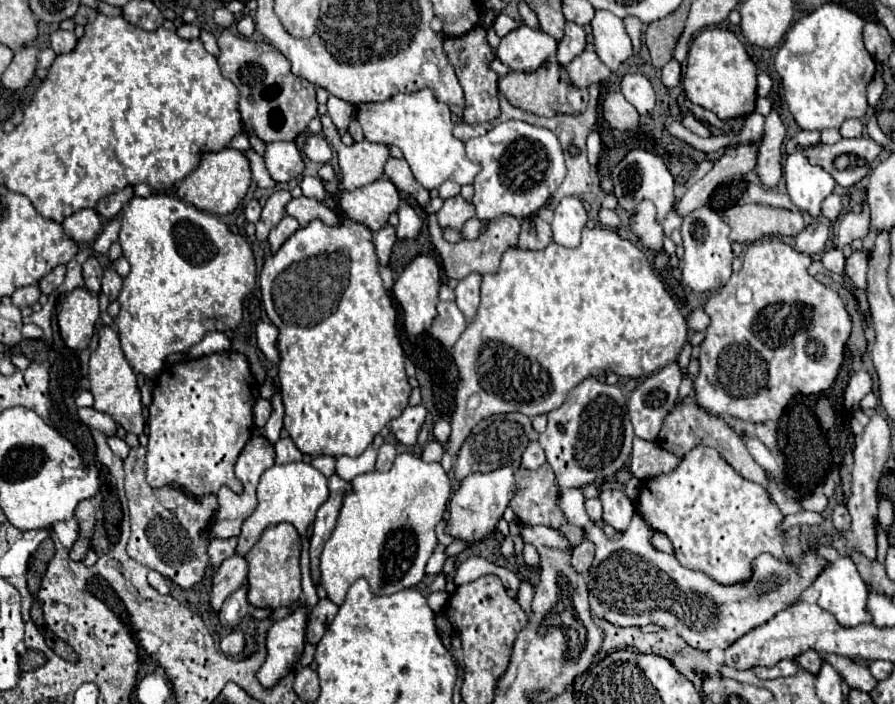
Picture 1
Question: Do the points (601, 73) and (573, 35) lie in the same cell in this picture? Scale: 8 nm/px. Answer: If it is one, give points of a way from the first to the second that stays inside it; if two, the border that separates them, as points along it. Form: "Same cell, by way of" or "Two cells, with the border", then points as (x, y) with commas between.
Two cells, with the border (565, 66), (568, 66), (568, 63), (576, 55), (585, 50)

